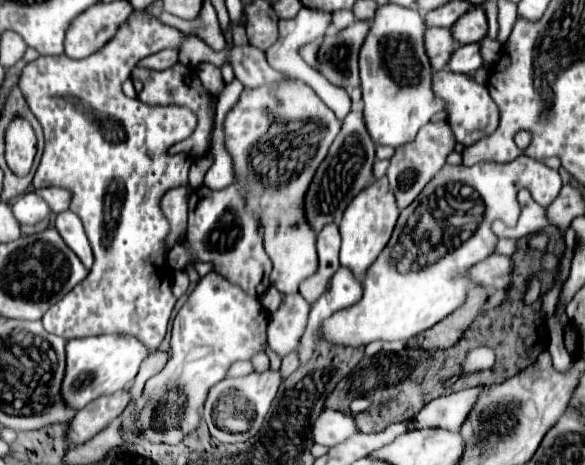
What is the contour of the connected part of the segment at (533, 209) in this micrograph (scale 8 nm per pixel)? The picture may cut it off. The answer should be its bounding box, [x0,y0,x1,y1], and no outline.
[492,191,550,239]

